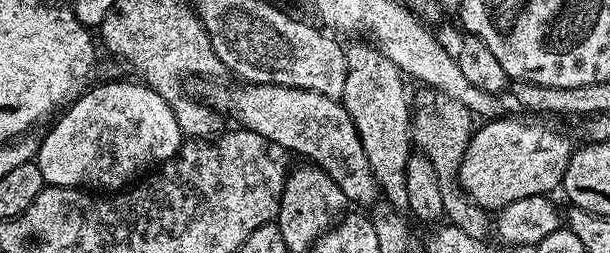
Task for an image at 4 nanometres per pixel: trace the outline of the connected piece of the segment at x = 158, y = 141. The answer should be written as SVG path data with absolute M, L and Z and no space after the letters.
M109 79L104 82L106 85L97 85L94 89L86 88L69 105L70 109L50 127L49 134L40 138L35 160L39 171L43 171L46 186L62 185L64 189L88 187L93 191L121 191L179 152L183 134L169 104L148 85L136 80L121 80Z

